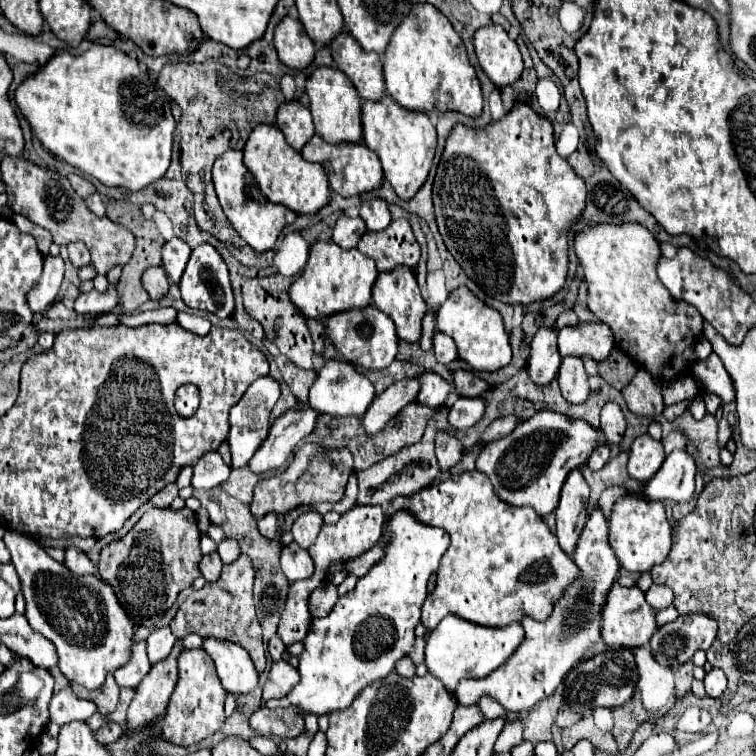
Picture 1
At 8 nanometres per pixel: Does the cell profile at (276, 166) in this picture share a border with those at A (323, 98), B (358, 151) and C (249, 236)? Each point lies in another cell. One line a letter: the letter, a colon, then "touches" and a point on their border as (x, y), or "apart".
A: apart
B: touches (320, 165)
C: touches (258, 188)

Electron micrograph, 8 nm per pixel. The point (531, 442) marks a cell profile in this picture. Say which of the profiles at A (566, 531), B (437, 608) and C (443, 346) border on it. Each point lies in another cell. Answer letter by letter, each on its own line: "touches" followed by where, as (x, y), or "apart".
A: touches (562, 486)
B: touches (503, 499)
C: apart

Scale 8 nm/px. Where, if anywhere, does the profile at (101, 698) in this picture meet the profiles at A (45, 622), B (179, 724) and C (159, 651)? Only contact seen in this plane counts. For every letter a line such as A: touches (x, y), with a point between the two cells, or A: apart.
A: touches (91, 689)
B: apart
C: apart

